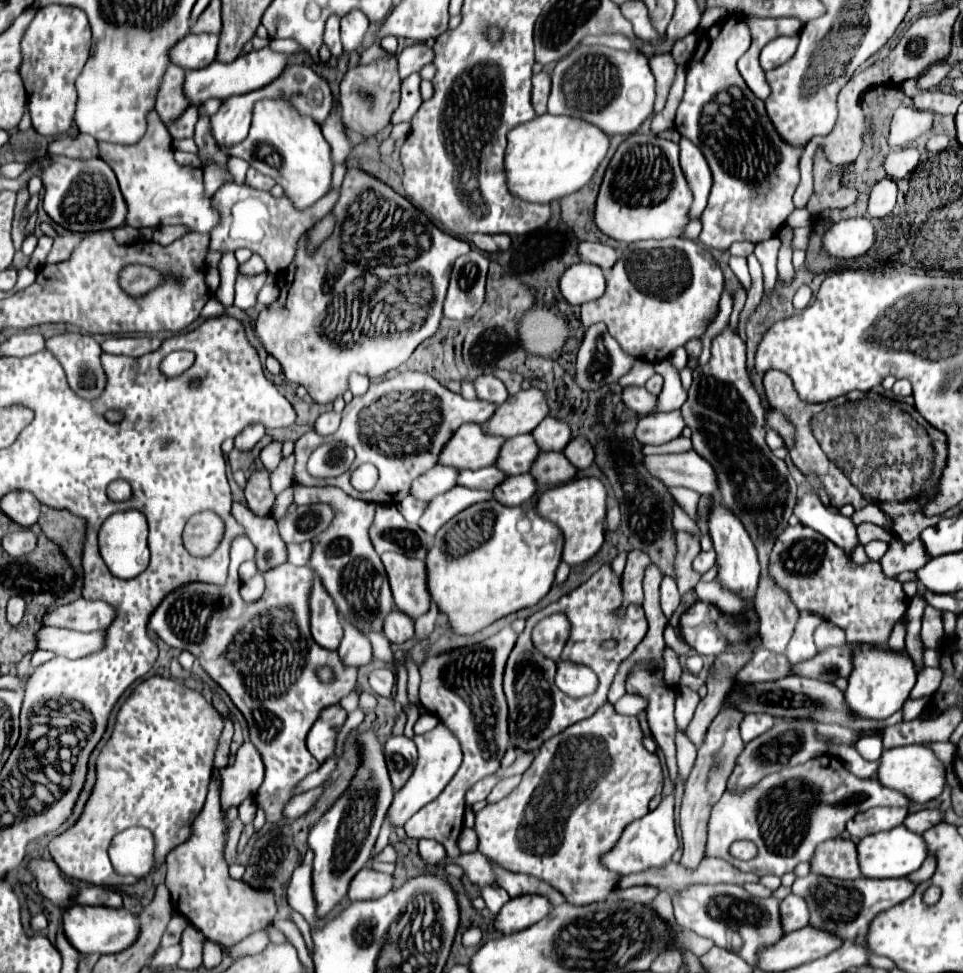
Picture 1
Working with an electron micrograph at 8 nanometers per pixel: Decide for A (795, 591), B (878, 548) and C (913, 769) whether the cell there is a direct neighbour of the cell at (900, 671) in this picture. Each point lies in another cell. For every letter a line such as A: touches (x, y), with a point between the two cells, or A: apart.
A: touches (871, 644)
B: apart
C: apart

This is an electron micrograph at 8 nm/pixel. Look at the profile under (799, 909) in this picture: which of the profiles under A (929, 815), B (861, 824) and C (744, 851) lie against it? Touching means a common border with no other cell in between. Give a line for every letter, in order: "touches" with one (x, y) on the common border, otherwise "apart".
A: apart
B: apart
C: apart

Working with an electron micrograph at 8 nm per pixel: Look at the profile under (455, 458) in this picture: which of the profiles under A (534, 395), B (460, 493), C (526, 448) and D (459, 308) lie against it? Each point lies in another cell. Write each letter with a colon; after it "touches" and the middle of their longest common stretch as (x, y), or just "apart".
A: touches (491, 433)
B: apart
C: touches (500, 451)
D: apart

